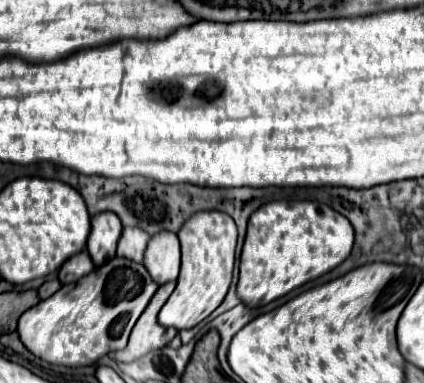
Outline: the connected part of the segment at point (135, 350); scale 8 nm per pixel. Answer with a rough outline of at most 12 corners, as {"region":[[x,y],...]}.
{"region":[[176,282],[164,284],[132,328],[126,348],[110,352],[116,362],[134,362],[166,346],[178,334],[162,328],[158,312]]}

